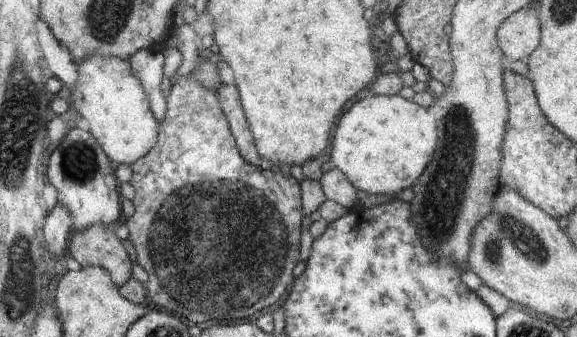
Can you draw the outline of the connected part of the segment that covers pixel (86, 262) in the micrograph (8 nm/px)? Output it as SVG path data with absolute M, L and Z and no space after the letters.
M94 225L87 229L74 230L67 244L71 257L81 268L102 267L109 272L117 286L132 278L133 262L124 249L122 241L108 225Z

